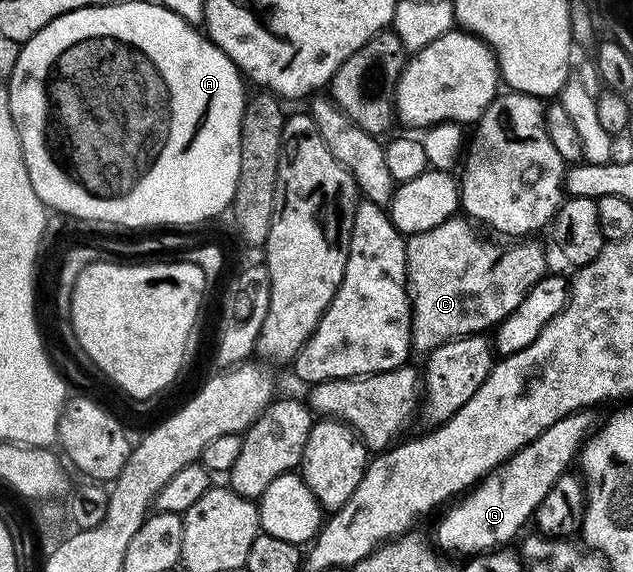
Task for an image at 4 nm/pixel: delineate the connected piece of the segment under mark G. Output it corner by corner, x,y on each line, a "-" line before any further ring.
577,410
564,416
564,420
556,420
552,428
540,432
536,440
517,450
507,462
491,470
469,493
459,497
434,530
433,541
437,549
442,552
455,550
458,554
473,556
505,547
514,537
517,539
523,533
522,525
526,521
529,523
538,511
540,500
548,496
548,488
552,488
559,476
571,469
570,461
579,457
586,439
594,433
596,421
592,415
590,410

